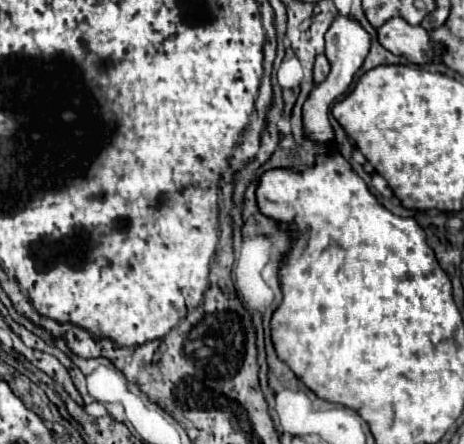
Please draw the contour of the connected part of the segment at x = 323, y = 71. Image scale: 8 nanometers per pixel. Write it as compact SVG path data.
M325 53L319 55L317 61L315 61L315 69L313 69L313 73L315 73L315 83L321 83L321 81L329 75L329 69L331 69L331 65L329 65L329 59L325 57Z

